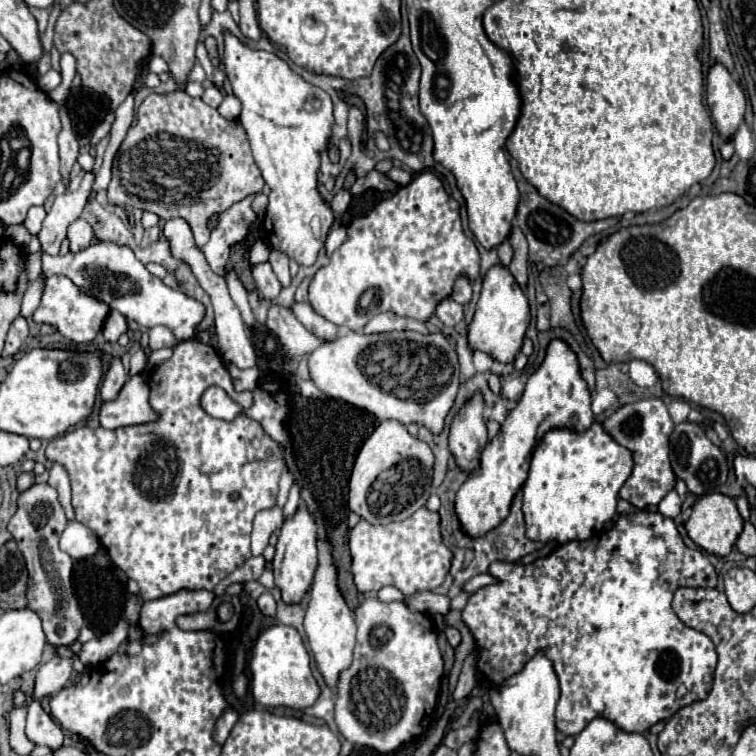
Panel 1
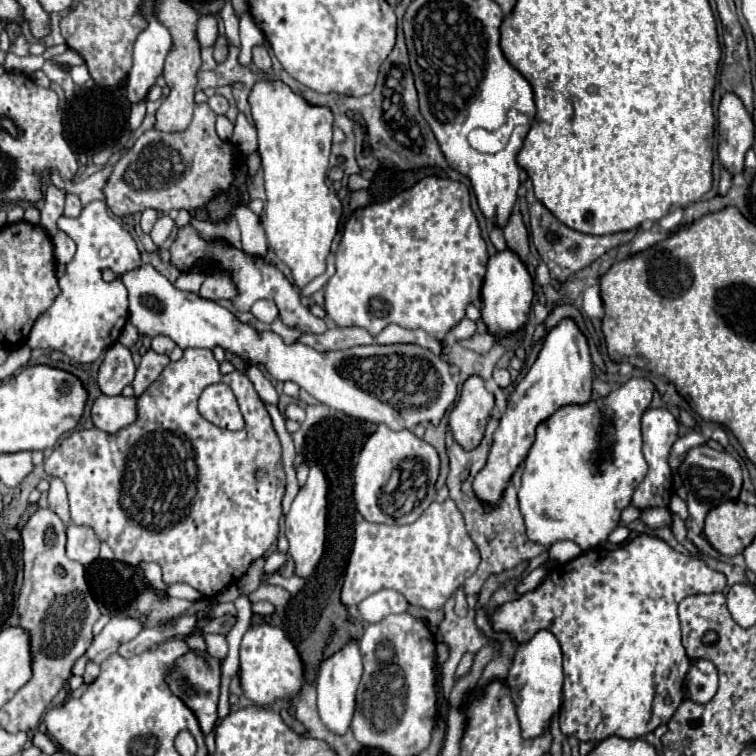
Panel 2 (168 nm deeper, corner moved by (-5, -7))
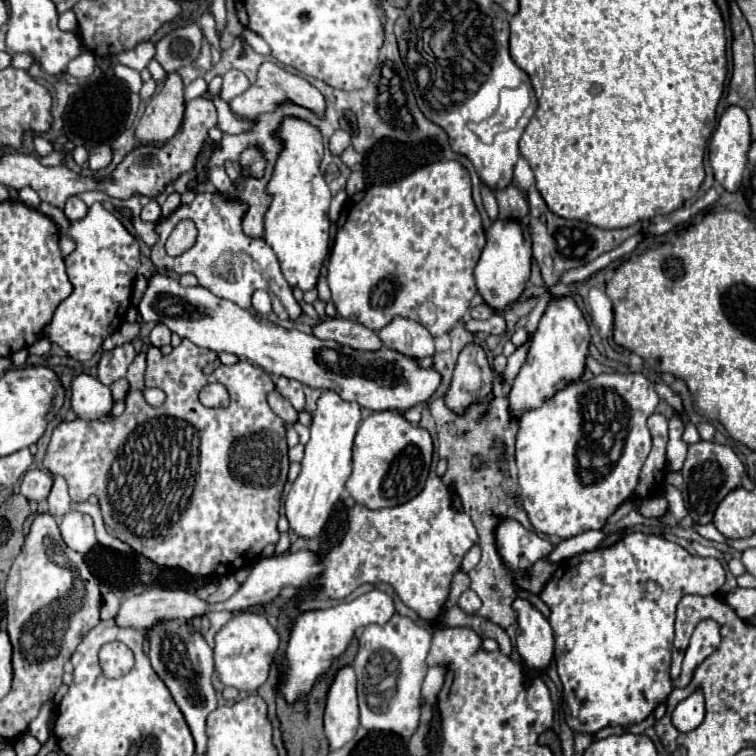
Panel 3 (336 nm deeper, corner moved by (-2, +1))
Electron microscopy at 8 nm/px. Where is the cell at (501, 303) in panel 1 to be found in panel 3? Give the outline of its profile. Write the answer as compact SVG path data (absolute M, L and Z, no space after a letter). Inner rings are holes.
M495 220L487 230L487 244L475 268L477 290L495 312L505 312L523 294L531 274L531 236L517 220Z

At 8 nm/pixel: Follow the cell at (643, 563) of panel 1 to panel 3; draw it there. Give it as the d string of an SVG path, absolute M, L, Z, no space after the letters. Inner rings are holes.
M625 534L619 542L607 548L597 548L593 552L585 552L579 556L571 556L563 560L557 570L553 572L551 580L545 584L541 590L539 598L549 606L549 622L553 626L555 634L555 664L562 684L563 704L566 714L566 722L571 726L571 730L581 732L581 734L595 734L597 730L605 726L623 726L629 728L631 724L643 722L647 716L653 714L653 710L667 700L671 690L675 688L671 676L669 676L669 666L671 666L671 648L673 648L673 622L675 622L675 606L685 594L717 594L719 588L725 584L725 568L717 558L703 558L703 556L693 556L689 554L683 546L669 542L661 536L655 534Z

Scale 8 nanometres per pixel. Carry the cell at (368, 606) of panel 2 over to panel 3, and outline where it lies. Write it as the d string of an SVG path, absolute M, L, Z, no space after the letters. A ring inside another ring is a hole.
M373 588L371 592L359 596L351 602L343 602L333 608L311 610L311 612L301 614L293 624L291 640L287 646L289 672L281 686L281 694L285 696L285 700L293 702L311 690L311 686L317 682L317 678L327 672L333 658L345 652L347 644L351 642L351 638L355 634L355 628L361 628L367 624L385 624L393 614L395 614L393 598L377 588Z

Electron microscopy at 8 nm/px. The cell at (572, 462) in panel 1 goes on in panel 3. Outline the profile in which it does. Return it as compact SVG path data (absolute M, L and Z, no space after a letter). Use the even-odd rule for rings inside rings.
M641 372L599 374L591 380L571 382L543 406L525 412L519 418L515 460L519 470L521 504L537 532L571 538L587 530L599 530L605 526L607 518L633 496L639 472L653 442L645 422L655 412L657 402L659 396L653 382Z

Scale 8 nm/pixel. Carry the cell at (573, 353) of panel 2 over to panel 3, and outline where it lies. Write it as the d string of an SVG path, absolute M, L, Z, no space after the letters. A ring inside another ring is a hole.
M553 298L545 308L541 322L531 338L531 348L525 364L521 366L517 378L513 380L509 392L509 414L513 418L521 418L527 410L539 408L545 400L549 400L557 390L567 388L571 382L581 380L585 372L585 358L591 336L589 326L583 318L583 312L575 304L573 298Z

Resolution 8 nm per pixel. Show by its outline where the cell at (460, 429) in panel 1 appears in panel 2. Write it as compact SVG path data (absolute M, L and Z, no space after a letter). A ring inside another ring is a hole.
M476 374L470 376L448 416L452 436L462 448L472 450L480 444L492 408L494 396L486 390L484 380Z

